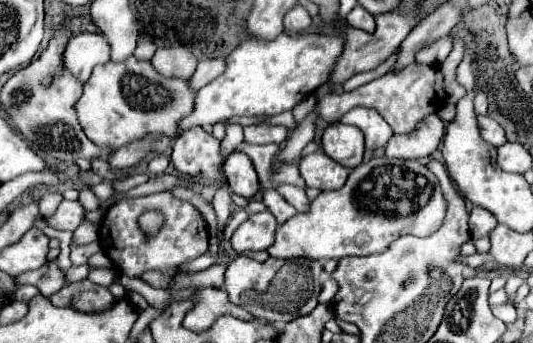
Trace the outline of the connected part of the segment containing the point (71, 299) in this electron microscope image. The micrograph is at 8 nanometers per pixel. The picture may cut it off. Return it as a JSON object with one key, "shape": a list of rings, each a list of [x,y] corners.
{"shape":[[[85,279],[85,281],[65,285],[57,293],[53,293],[49,301],[55,303],[57,307],[75,307],[77,311],[93,313],[93,311],[109,309],[117,299],[109,293],[107,287],[95,285],[89,279]]]}

